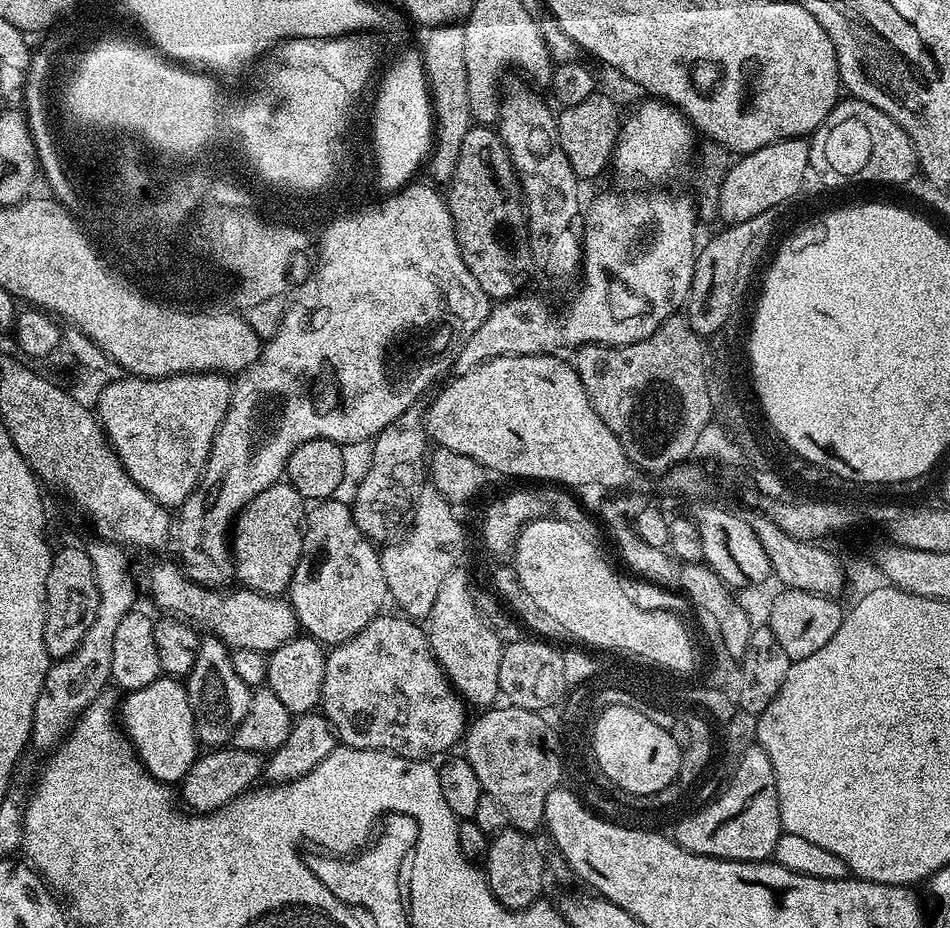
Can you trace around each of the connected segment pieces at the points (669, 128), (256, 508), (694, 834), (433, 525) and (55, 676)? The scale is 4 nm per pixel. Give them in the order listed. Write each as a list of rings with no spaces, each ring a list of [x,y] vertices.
[[[648,98],[645,99],[645,101],[645,104],[637,106],[636,113],[634,113],[629,120],[627,117],[627,119],[623,121],[620,136],[616,139],[614,164],[615,167],[620,167],[624,172],[642,172],[646,176],[664,176],[675,166],[676,159],[687,150],[693,133],[690,131],[690,125],[688,121],[684,119],[684,115],[676,111],[672,105],[655,98]]]
[[[287,482],[271,484],[262,494],[258,494],[234,520],[234,576],[245,588],[253,592],[265,592],[267,596],[287,593],[304,545],[304,525],[306,523],[306,501]]]
[[[752,742],[741,754],[736,764],[734,782],[727,787],[726,794],[712,808],[701,812],[700,816],[684,821],[676,843],[694,854],[723,860],[767,860],[781,831],[774,766],[770,766],[766,750]]]
[[[435,490],[425,491],[420,503],[416,505],[415,516],[406,535],[395,542],[385,543],[379,549],[380,565],[386,578],[391,603],[396,603],[400,607],[397,609],[409,618],[426,618],[432,613],[434,598],[438,598],[438,586],[442,586],[446,574],[450,574],[450,570],[461,563],[460,555],[464,552],[464,528],[460,525],[456,512],[457,509],[449,504],[445,496]]]
[[[116,544],[87,545],[86,551],[92,558],[98,586],[98,614],[94,614],[94,623],[86,630],[86,638],[66,658],[55,661],[42,682],[42,694],[34,706],[32,719],[31,747],[52,750],[67,735],[68,729],[75,723],[77,716],[87,710],[112,680],[114,662],[114,637],[122,618],[137,607],[136,584],[128,573],[128,556]]]

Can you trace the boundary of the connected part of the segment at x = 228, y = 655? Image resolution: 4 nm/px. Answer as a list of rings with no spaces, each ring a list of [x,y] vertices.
[[[208,634],[198,646],[198,658],[194,658],[194,666],[188,671],[186,687],[190,698],[190,710],[194,714],[196,738],[204,746],[224,746],[229,743],[234,730],[246,718],[246,710],[252,701],[253,689],[238,678],[234,670],[232,652],[220,637]]]

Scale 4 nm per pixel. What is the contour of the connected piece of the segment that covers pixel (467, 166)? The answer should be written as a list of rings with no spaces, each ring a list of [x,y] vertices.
[[[473,126],[462,138],[462,150],[458,154],[458,166],[446,188],[448,209],[454,222],[454,234],[462,254],[462,262],[478,278],[478,286],[493,301],[509,299],[521,291],[520,288],[534,272],[530,242],[528,241],[527,218],[520,183],[511,162],[511,156],[497,129],[492,126]]]

